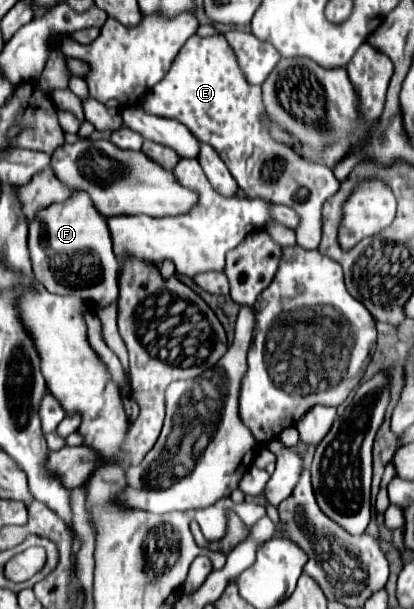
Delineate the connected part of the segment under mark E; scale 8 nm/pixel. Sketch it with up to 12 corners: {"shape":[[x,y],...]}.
{"shape":[[223,35],[189,37],[143,109],[211,145],[319,247],[339,181],[265,125]]}

